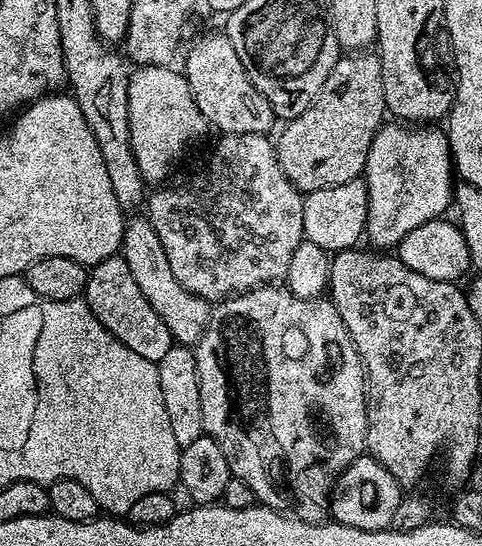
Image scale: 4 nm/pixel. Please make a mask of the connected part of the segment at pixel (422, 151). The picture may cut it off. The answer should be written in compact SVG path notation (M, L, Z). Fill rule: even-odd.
M435 124L395 125L399 126L380 126L367 157L365 181L369 192L369 212L365 238L368 243L371 241L370 245L375 248L398 247L401 239L409 236L413 228L421 228L421 224L446 215L446 210L450 211L453 206L453 163L451 145L446 133Z

